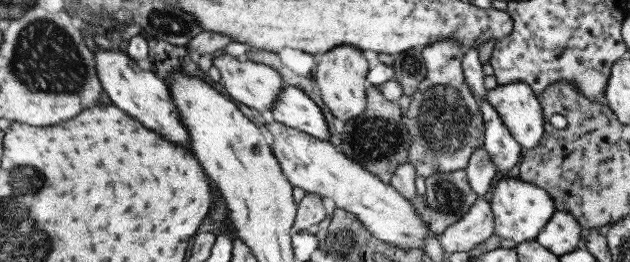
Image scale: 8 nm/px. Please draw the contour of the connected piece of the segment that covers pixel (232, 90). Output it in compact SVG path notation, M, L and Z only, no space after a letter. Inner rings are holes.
M214 54L211 64L219 71L220 81L235 101L258 112L271 111L283 88L283 81L273 68L244 58Z

